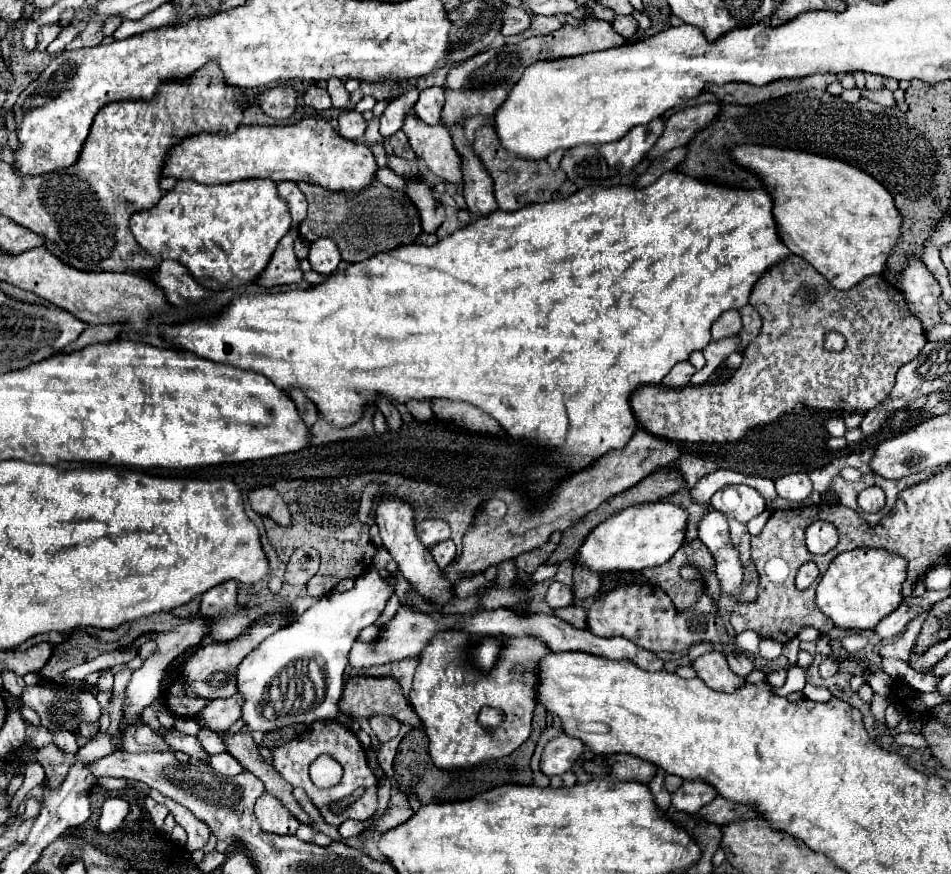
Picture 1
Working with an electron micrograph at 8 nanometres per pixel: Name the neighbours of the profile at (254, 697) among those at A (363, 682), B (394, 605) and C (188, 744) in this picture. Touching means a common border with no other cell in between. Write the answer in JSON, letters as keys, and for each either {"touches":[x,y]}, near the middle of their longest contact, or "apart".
{"A":{"touches":[338,700]},"B":{"touches":[384,607]},"C":"apart"}

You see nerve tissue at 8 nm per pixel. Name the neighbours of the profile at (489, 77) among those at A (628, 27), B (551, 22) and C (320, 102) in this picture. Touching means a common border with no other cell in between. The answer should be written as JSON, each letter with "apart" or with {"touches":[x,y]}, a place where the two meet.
{"A":{"touches":[618,33]},"B":{"touches":[551,33]},"C":"apart"}

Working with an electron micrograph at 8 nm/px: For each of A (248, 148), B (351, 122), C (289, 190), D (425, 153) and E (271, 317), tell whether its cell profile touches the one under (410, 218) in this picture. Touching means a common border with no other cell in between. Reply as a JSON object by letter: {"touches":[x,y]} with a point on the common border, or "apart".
{"A":{"touches":[335,190]},"B":"apart","C":{"touches":[306,201]},"D":"apart","E":{"touches":[382,251]}}

